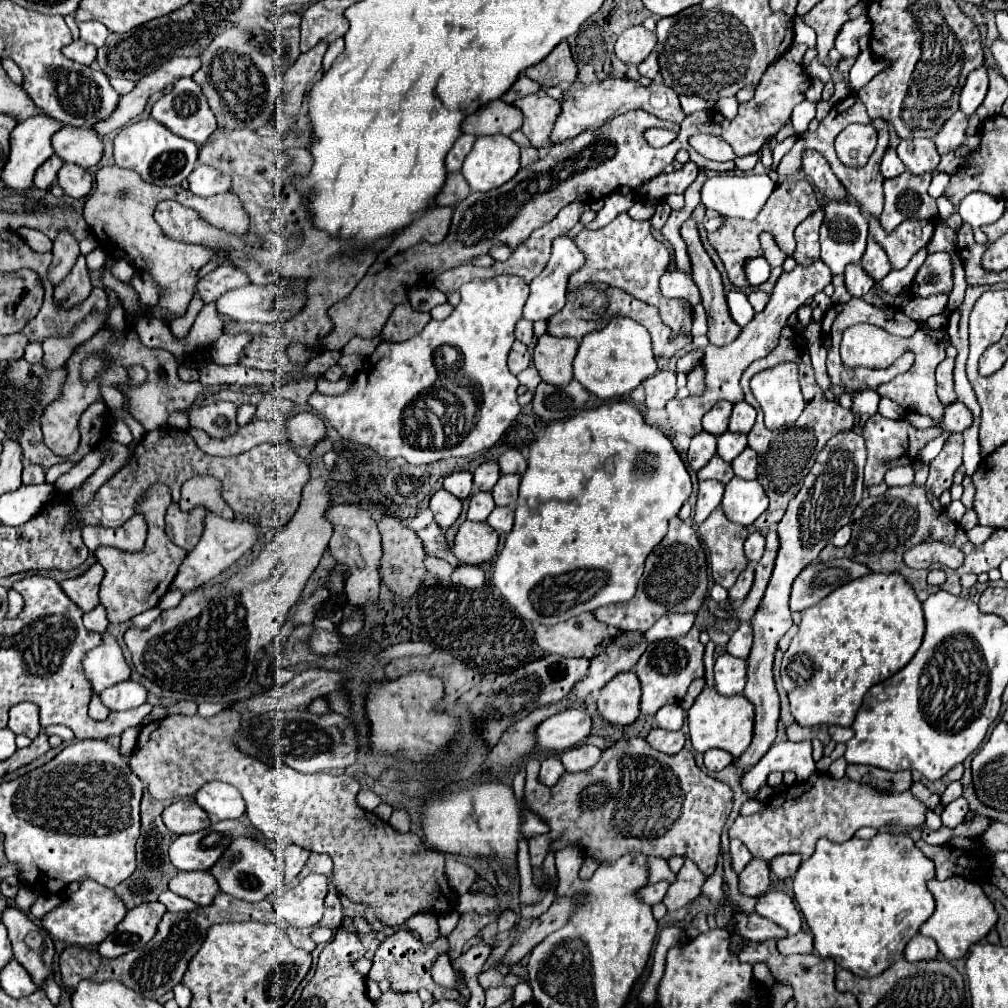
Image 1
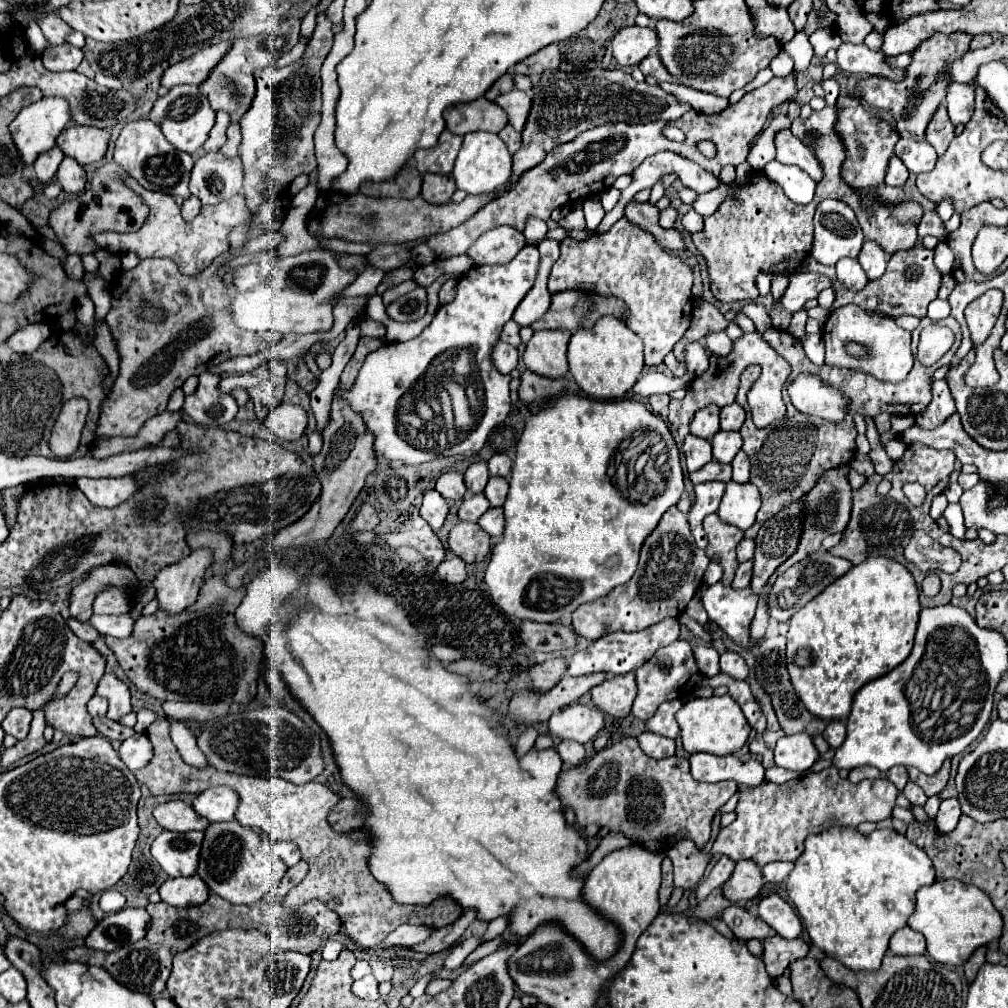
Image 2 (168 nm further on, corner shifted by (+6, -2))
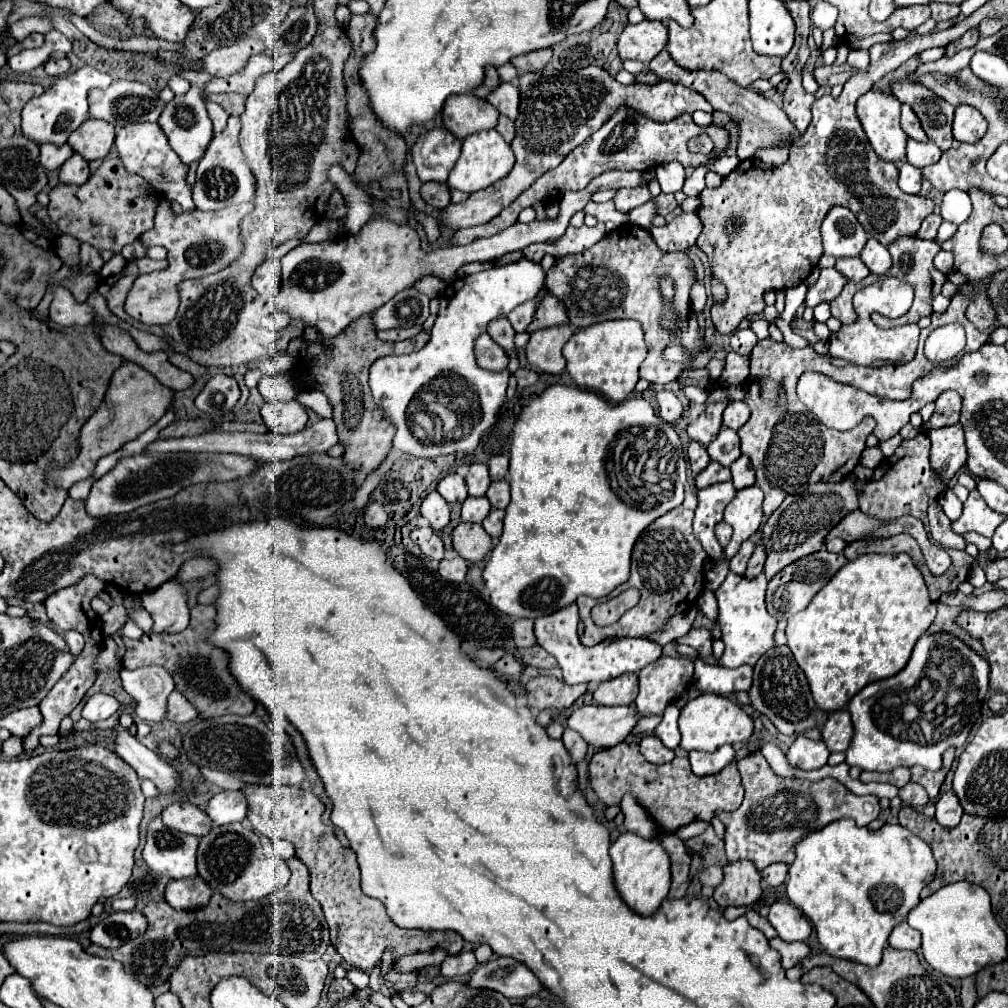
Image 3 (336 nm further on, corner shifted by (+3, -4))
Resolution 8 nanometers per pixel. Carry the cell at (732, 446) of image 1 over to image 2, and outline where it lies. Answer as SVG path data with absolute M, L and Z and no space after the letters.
M719 430L713 436L711 446L713 446L713 458L717 462L731 462L735 458L735 454L741 450L741 434Z

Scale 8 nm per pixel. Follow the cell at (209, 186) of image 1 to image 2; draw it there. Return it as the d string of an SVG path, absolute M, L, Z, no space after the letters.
M209 152L195 162L189 182L191 194L195 194L203 204L217 204L233 194L239 194L241 186L241 158L227 158L215 152Z

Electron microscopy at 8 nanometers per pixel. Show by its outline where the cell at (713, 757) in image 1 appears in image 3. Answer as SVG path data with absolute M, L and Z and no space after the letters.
M720 746L716 752L698 752L692 750L690 752L690 764L692 764L692 772L696 776L708 776L708 774L716 774L720 772L728 762L732 762L736 756L732 746Z

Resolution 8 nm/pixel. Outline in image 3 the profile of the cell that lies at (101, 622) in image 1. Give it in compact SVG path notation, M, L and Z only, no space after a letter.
M68 630L64 632L64 640L68 644L68 650L72 650L74 656L78 656L84 648L84 637L82 634L78 634L76 630Z

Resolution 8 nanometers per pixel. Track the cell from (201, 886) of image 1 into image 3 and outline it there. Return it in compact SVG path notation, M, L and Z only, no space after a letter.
M202 876L170 880L166 886L166 902L176 910L196 910L208 904L212 890L204 884Z

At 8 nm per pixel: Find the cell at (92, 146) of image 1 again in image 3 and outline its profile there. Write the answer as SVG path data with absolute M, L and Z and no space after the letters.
M86 120L72 136L68 138L70 148L80 154L84 160L102 160L114 144L114 126L104 120Z

